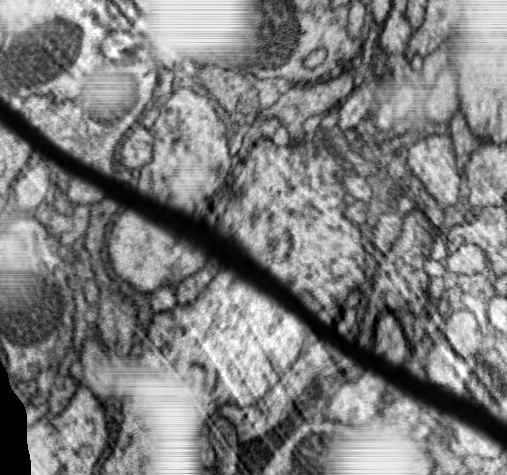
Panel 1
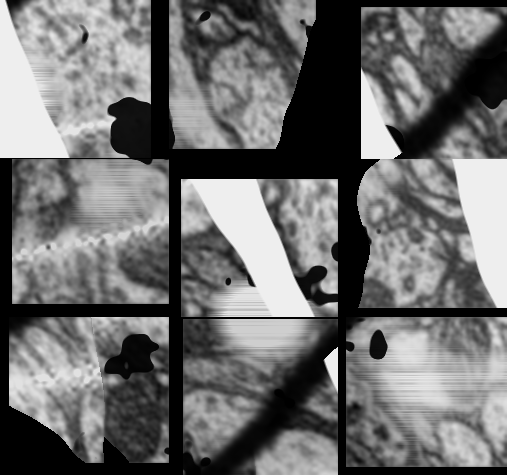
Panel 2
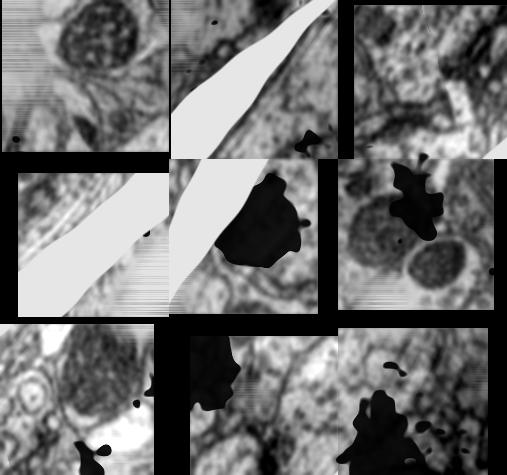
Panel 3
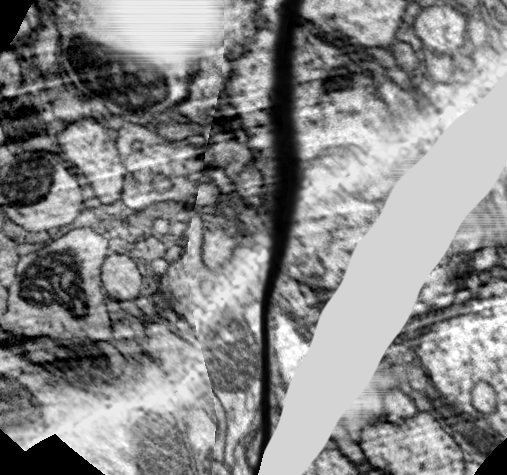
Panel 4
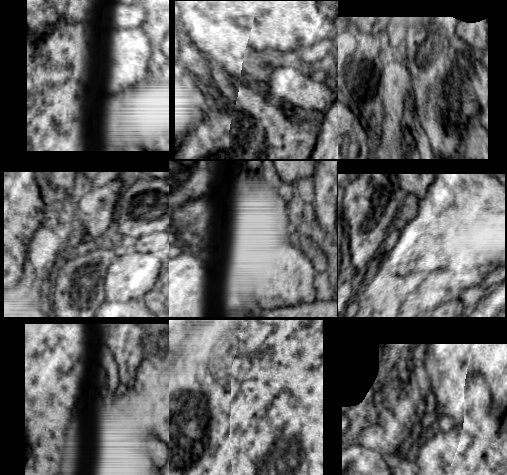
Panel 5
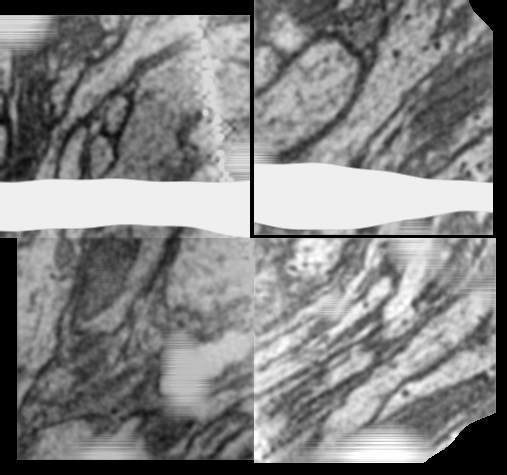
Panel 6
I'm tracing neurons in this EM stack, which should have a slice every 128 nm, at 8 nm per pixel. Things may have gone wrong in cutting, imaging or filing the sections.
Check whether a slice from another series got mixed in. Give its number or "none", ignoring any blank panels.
6

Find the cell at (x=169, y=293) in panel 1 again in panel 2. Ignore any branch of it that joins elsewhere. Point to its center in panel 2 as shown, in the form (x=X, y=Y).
(x=270, y=193)

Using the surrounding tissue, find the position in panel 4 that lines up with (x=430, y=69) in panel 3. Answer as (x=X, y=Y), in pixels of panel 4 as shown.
(x=485, y=317)

